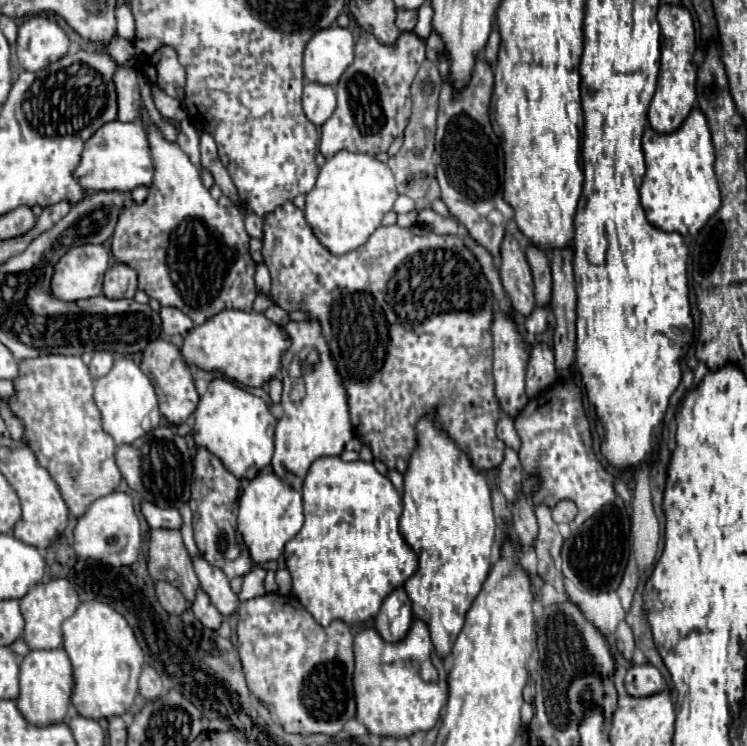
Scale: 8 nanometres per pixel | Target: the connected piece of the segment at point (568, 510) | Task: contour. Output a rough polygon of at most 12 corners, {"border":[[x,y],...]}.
{"border":[[562,500],[552,508],[554,522],[572,522],[576,504]]}

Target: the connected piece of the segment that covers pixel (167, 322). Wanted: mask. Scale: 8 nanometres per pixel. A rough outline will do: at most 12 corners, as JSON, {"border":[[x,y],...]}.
{"border":[[160,308],[164,334],[186,334],[194,322],[182,310]]}

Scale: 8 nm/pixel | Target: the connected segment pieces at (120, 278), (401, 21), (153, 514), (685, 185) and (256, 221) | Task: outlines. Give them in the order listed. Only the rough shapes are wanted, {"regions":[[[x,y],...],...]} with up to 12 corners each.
{"regions":[[[116,262],[104,274],[104,296],[134,298],[138,272]],[[400,10],[396,24],[402,32],[414,30],[416,10]],[[140,500],[150,528],[180,528],[176,508],[160,508]],[[704,114],[646,128],[640,202],[664,232],[696,236],[722,204]],[[248,212],[246,232],[252,238],[262,240],[262,218]]]}

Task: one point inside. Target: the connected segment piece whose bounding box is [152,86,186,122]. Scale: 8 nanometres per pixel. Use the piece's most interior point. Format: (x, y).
(170, 108)

